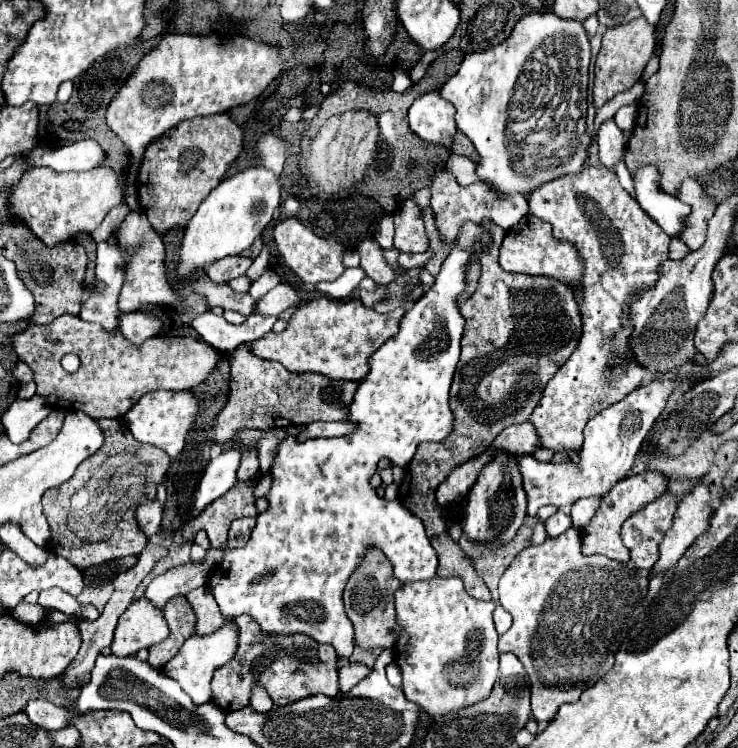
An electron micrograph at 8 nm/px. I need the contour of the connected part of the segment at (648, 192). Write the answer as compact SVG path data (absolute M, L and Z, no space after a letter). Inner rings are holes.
M642 167L634 175L636 197L640 207L670 235L678 237L686 229L686 217L690 215L690 205L682 203L680 199L662 193L658 187L658 169L656 167Z

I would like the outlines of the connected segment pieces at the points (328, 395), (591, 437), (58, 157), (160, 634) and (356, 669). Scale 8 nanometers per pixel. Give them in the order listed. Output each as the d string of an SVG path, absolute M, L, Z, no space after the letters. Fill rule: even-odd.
M238 345L230 355L230 399L216 417L216 441L220 449L244 449L244 461L238 479L246 481L258 473L258 457L254 449L228 443L240 429L272 429L314 421L346 421L350 403L354 401L356 381L332 381L320 373L290 373L284 365L256 357L248 345Z
M656 377L650 385L634 389L632 395L626 395L622 401L610 405L602 413L598 413L592 421L588 421L584 429L584 445L582 445L582 457L580 467L574 463L570 465L554 465L554 463L542 463L532 453L514 455L520 475L522 475L522 487L527 495L527 515L536 516L536 511L542 505L566 505L574 503L582 497L592 495L606 495L620 479L630 475L636 455L650 433L656 417L666 405L668 395L678 383Z
M92 139L76 141L58 149L48 149L48 151L34 147L32 151L26 151L26 155L32 167L36 165L50 167L60 173L62 171L90 171L104 165L106 161L106 153Z
M144 597L134 601L118 619L114 641L110 645L112 655L128 657L140 649L146 649L168 635L162 609L156 609Z
M344 663L338 669L338 679L340 679L340 691L346 693L350 691L354 685L358 685L366 675L370 673L370 669L362 663Z

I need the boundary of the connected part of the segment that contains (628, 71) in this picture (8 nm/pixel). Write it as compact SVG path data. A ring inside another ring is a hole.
M638 17L636 21L612 27L604 33L602 39L602 49L596 59L596 69L594 69L594 107L602 107L608 103L616 93L630 89L642 75L644 65L648 63L650 55L654 53L654 27L644 19Z

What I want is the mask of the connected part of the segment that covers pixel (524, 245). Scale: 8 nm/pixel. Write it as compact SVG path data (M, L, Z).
M532 215L520 219L518 225L508 229L506 239L500 247L500 265L504 271L512 273L526 273L526 275L546 275L554 277L556 281L564 283L572 291L582 289L582 273L584 273L584 259L580 257L578 249L570 241L560 241L552 235L552 225L540 221Z

